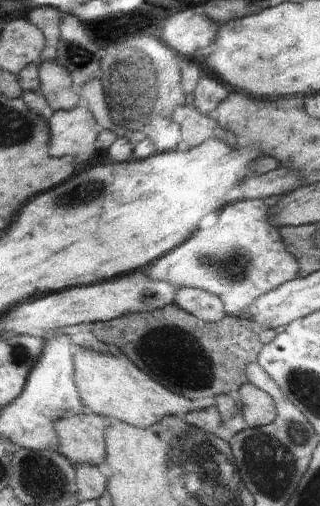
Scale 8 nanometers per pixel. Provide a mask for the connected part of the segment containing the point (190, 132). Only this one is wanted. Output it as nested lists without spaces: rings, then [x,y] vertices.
[[[194,103],[177,106],[171,118],[180,126],[180,137],[188,147],[197,146],[211,136],[221,136],[227,144],[235,144],[237,136],[224,129],[212,116],[203,114]]]

